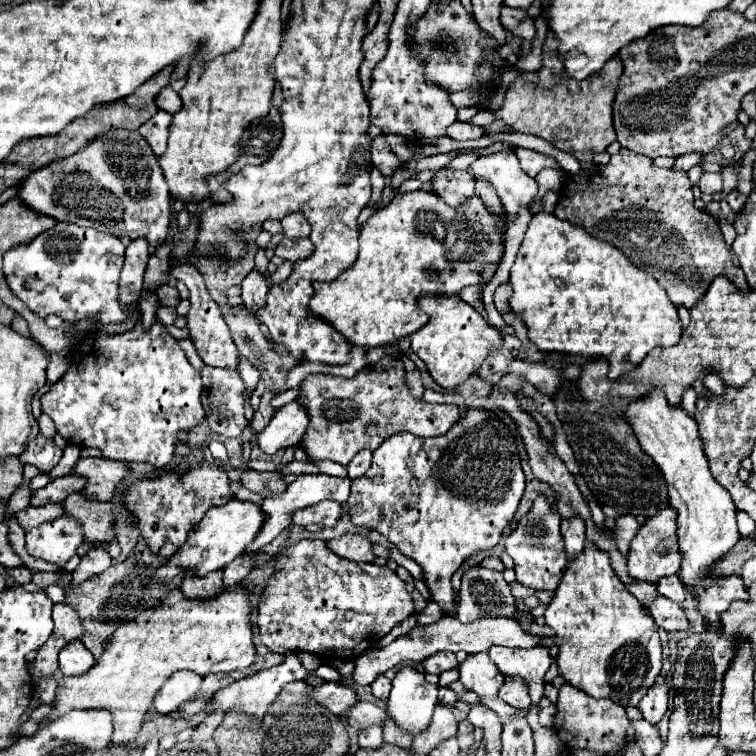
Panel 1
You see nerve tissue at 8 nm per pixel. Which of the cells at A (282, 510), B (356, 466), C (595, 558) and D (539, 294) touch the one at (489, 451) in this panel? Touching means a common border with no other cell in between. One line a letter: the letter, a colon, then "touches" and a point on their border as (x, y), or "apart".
A: touches (349, 491)
B: touches (367, 469)
C: apart
D: apart

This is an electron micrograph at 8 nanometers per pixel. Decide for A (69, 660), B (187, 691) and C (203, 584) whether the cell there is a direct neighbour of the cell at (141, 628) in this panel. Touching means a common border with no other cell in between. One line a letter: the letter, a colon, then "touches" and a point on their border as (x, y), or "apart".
A: touches (82, 674)
B: touches (170, 677)
C: touches (199, 598)

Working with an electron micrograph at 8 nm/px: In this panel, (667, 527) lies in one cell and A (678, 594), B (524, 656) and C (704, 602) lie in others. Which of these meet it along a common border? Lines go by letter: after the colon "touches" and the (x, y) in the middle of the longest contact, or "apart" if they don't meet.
A: touches (665, 577)
B: apart
C: touches (676, 534)

